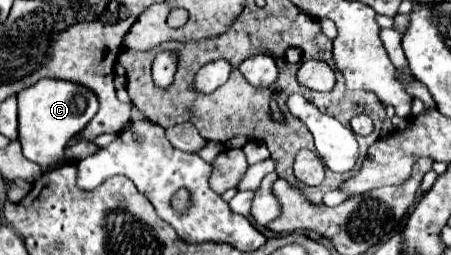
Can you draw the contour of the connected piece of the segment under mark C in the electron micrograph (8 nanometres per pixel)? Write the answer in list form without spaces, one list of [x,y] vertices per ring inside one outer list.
[[[43,78],[31,88],[25,88],[17,96],[19,100],[19,142],[27,160],[33,160],[41,166],[43,172],[53,170],[67,162],[65,144],[85,128],[85,124],[97,114],[97,98],[89,88],[65,82]]]

